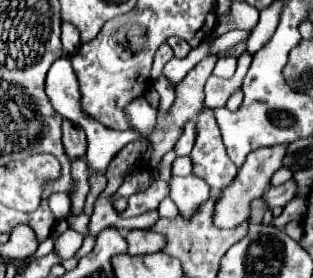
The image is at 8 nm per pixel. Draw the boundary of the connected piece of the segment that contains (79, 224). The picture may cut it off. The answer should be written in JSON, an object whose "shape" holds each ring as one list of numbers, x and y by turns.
{"shape":[[68,216,68,222,72,222,72,230,80,232,80,234,86,234,88,232,88,222,90,222,90,216]]}

